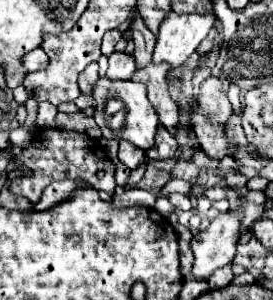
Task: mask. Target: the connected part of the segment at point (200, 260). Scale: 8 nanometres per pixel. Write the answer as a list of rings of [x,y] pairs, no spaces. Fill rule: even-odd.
[[[241,212],[219,214],[215,220],[211,220],[207,230],[201,230],[195,238],[191,238],[191,250],[195,254],[195,276],[207,278],[217,268],[233,260],[235,246],[241,236],[241,220]]]

